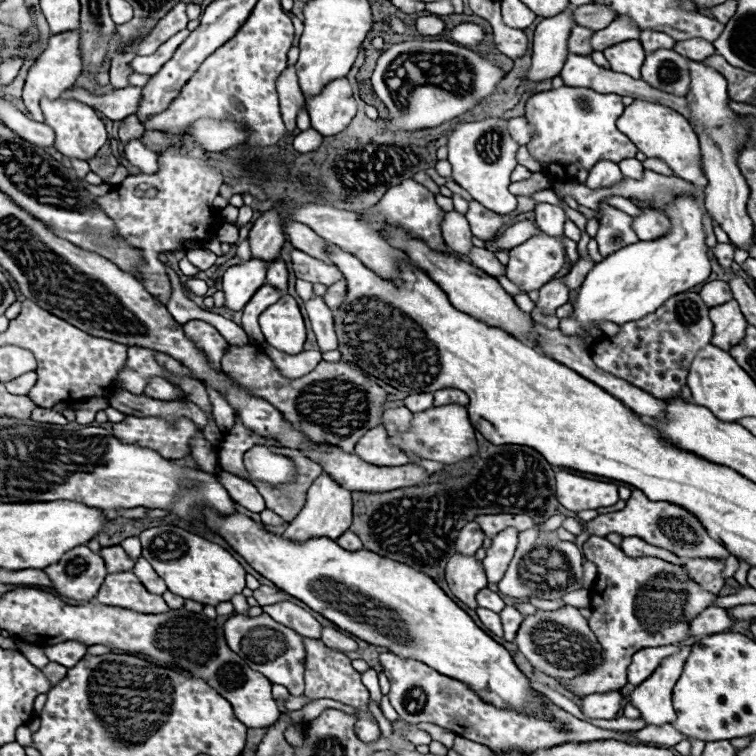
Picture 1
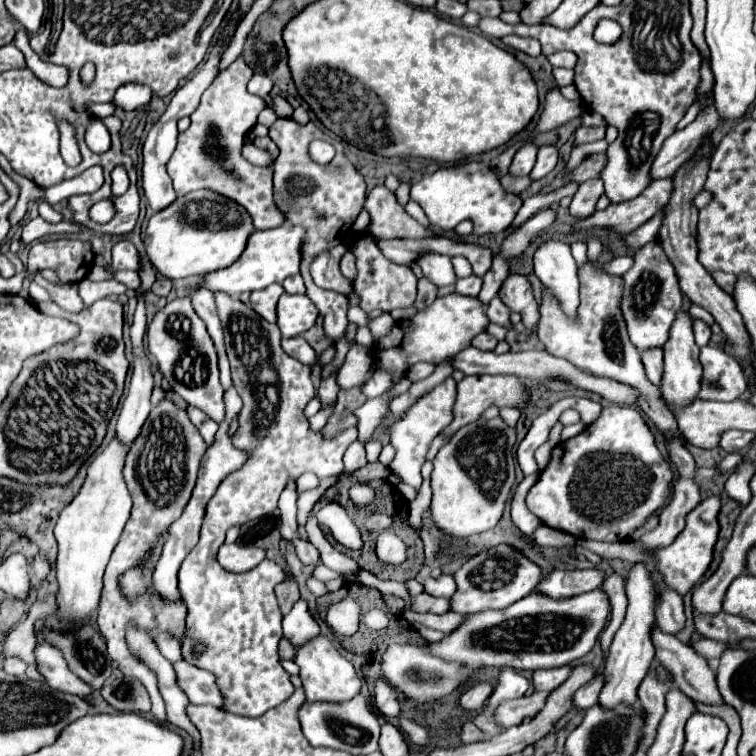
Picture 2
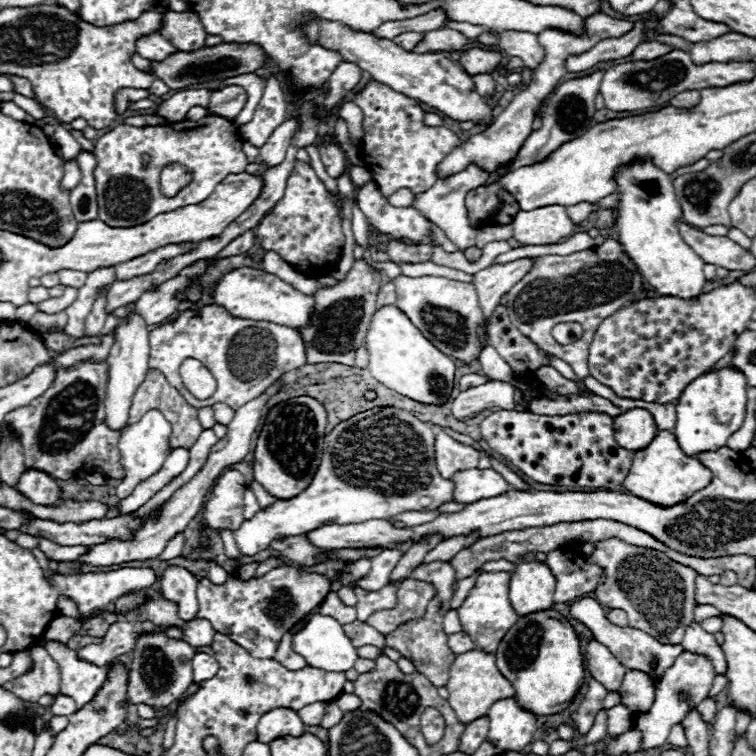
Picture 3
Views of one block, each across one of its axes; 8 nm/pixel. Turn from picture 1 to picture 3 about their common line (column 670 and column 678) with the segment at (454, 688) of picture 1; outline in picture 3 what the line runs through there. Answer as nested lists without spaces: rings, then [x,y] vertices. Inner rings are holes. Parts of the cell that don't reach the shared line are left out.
[[[680,724],[672,726],[672,730],[670,730],[670,734],[668,734],[668,742],[670,742],[670,744],[674,744],[674,746],[678,746],[678,748],[688,746],[686,736],[684,736],[684,728],[682,728]]]

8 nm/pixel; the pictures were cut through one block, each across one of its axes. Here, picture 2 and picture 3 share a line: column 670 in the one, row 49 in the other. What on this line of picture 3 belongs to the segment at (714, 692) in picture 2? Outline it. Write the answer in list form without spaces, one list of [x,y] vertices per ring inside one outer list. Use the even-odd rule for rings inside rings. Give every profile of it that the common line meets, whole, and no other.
[[[648,40],[648,42],[642,42],[634,52],[632,52],[632,60],[654,60],[654,58],[660,58],[662,54],[668,54],[672,52],[672,46],[668,44],[662,44],[662,42],[656,42],[656,40]]]

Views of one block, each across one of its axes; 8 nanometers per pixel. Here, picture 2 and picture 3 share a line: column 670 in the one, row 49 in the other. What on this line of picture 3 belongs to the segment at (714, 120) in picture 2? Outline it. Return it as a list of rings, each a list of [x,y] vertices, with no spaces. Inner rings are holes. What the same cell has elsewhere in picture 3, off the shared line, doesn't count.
[[[148,34],[144,38],[138,38],[136,52],[146,60],[164,60],[166,56],[176,52],[176,48],[160,34]]]

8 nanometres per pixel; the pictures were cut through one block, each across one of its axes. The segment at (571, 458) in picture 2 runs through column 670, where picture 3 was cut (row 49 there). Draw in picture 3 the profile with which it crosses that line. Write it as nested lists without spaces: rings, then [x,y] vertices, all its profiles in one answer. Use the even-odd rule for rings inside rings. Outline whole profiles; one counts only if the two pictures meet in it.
[[[470,48],[464,52],[464,56],[458,60],[458,64],[470,74],[480,72],[494,72],[500,64],[500,52],[496,50],[482,50],[482,48]]]

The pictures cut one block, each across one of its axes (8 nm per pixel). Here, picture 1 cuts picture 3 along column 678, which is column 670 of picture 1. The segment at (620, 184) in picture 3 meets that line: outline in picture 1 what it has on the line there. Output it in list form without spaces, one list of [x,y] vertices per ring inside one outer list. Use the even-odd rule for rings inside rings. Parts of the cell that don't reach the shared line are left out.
[[[680,196],[666,206],[666,214],[672,220],[668,236],[658,240],[640,240],[620,248],[586,274],[572,314],[560,320],[562,334],[576,336],[586,350],[592,350],[592,346],[602,338],[600,322],[636,322],[656,312],[668,298],[706,282],[710,276],[710,258],[704,242],[704,210],[698,208],[698,202],[692,196]]]

